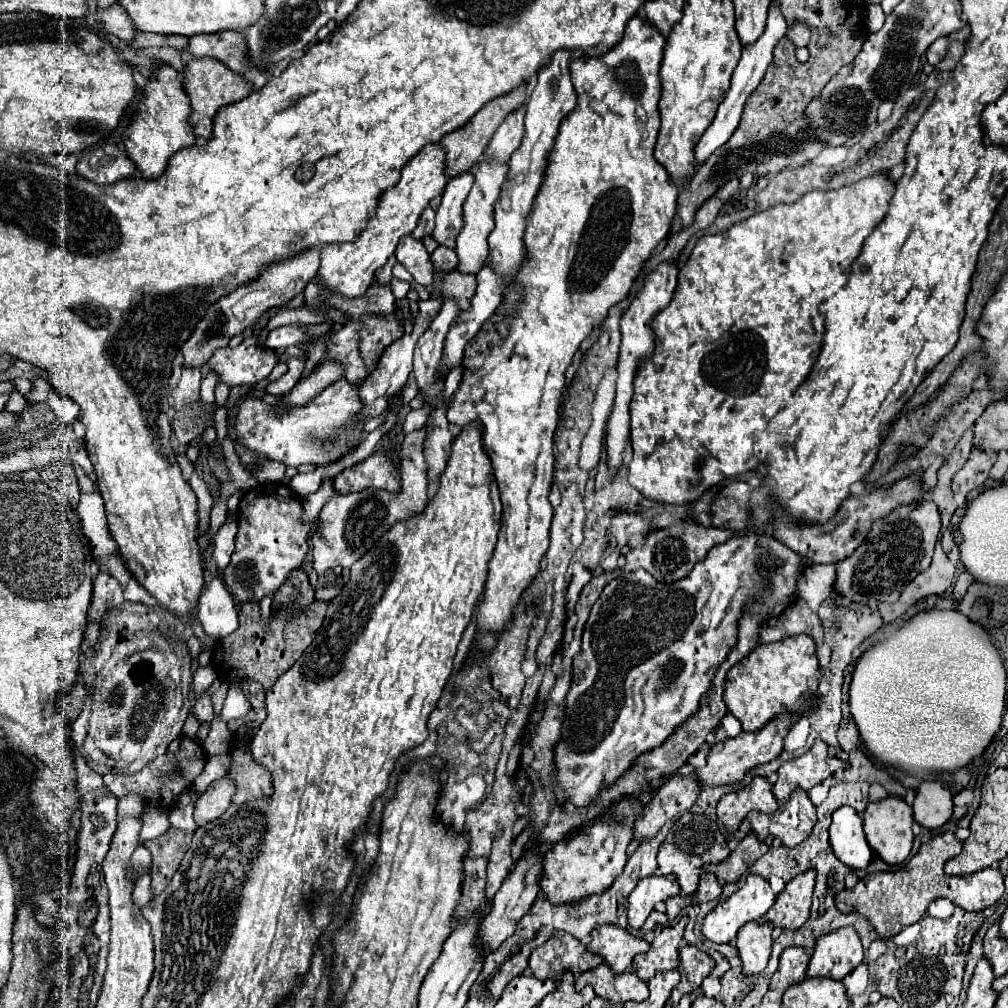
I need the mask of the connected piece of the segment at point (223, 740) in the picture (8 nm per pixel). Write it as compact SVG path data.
M214 718L210 724L210 734L208 738L202 742L202 748L206 750L206 754L226 754L228 752L228 742L230 742L230 730L226 726L226 722L222 722L220 718Z

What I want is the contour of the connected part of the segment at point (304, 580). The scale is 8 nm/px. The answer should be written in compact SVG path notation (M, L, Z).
M304 568L290 572L286 586L282 584L282 588L276 592L274 596L274 604L272 608L276 610L276 606L282 604L300 604L300 606L308 606L314 602L314 590L308 582L308 574Z

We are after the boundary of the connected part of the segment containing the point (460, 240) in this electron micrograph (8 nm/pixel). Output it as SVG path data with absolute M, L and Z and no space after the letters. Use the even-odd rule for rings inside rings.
M482 160L476 170L474 186L464 202L464 228L456 238L456 254L458 254L458 272L476 274L488 256L488 234L494 230L494 204L500 194L500 186L506 178L506 164L498 164L496 160Z

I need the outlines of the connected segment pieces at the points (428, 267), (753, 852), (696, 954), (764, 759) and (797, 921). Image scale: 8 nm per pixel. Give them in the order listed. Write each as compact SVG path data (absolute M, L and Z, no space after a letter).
M410 234L398 242L396 260L414 276L414 280L426 288L432 286L434 266L422 240L414 240Z
M750 832L724 862L710 866L710 870L716 874L716 878L722 884L726 884L726 882L738 882L742 878L742 874L760 856L764 856L766 852L768 852L768 846L762 840L758 840L758 836L754 832Z
M690 944L682 946L680 948L680 974L682 974L682 978L680 978L680 984L672 990L672 996L670 996L672 1004L678 1004L678 1000L684 994L690 994L696 988L700 988L702 980L712 972L712 968L714 968L714 960L706 952L698 950L696 946L690 946Z
M782 714L778 718L774 718L774 722L768 722L762 730L758 732L740 732L738 736L734 738L728 738L724 742L718 742L710 748L708 756L706 756L706 766L698 768L696 770L696 776L698 776L698 784L700 786L728 786L728 784L736 784L740 782L746 772L754 766L760 766L760 764L768 764L772 762L780 752L782 752L782 746L784 746L784 736L788 734L788 730L792 728L792 724L796 724L794 716L788 716L788 714Z
M814 870L802 872L802 876L790 880L790 884L786 884L786 888L778 894L774 906L766 912L766 916L762 916L760 922L772 922L780 928L798 930L810 916L814 880Z

